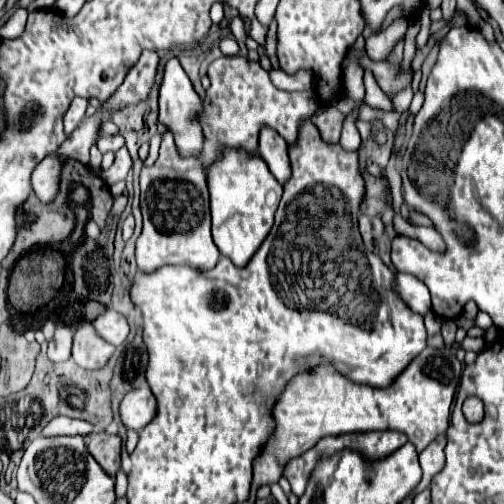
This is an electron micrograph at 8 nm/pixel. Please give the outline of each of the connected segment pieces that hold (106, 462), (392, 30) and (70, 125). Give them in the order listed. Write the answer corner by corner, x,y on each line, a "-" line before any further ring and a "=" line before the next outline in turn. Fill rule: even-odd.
91,432
85,442
103,470
107,470
109,476
115,476
121,468
121,438
105,432
=
399,18
395,20
395,24
391,24
387,30
379,32
379,34
371,34
369,40
367,40
367,56
373,60
373,62
379,62
379,60
387,60
389,54
393,52
395,44
399,40
403,40
407,32
407,20
405,18
=
75,98
71,102
71,106
69,106
67,114
65,114
65,134
71,134
79,126
79,122
85,116
85,108
87,108
87,100
85,98

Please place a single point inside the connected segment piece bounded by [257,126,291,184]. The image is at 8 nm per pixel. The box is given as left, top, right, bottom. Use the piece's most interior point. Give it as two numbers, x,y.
273,150

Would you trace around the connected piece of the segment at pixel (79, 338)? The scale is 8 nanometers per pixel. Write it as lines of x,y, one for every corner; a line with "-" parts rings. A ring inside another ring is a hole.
83,322
73,338
73,360
87,370
99,370
103,368
111,354
115,352
115,346
111,346
109,342
103,342
103,338
99,338
99,334
95,334
93,324

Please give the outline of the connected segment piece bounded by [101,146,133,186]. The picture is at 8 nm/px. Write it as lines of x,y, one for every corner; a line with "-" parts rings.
123,146
123,150
117,150
117,154
115,154
115,162
113,162
113,166
109,168
109,170
103,170
101,172
101,178
111,186
111,184
115,184
115,182
119,182
119,180
125,180
127,178
127,172
131,170
131,156
129,156
129,152
127,152
127,148

